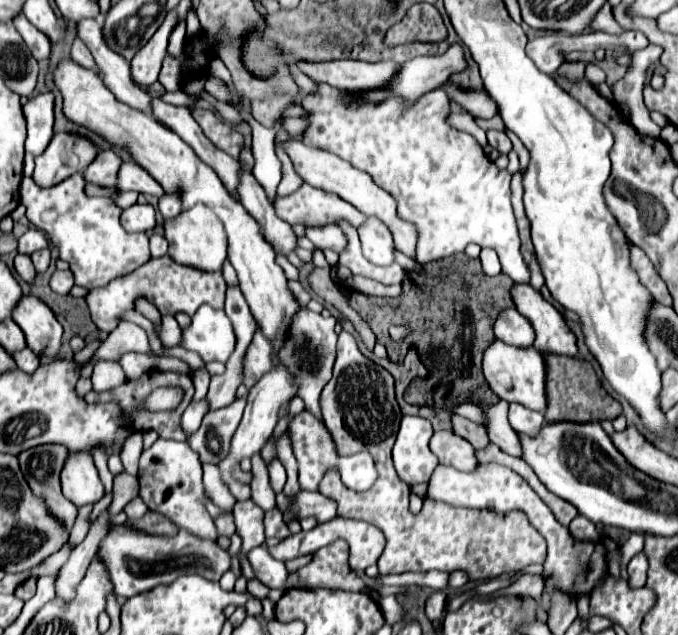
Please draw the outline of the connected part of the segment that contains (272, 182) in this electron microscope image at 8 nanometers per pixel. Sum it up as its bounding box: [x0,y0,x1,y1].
[238,109,281,200]

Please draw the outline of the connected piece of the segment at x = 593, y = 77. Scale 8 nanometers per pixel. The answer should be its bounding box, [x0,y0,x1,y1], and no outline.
[585,63,606,85]

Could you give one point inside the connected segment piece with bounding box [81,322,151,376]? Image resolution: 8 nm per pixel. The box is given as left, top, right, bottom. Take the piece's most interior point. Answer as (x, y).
(127, 337)

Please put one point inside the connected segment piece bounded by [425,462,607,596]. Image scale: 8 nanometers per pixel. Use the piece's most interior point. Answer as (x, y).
(578, 566)

